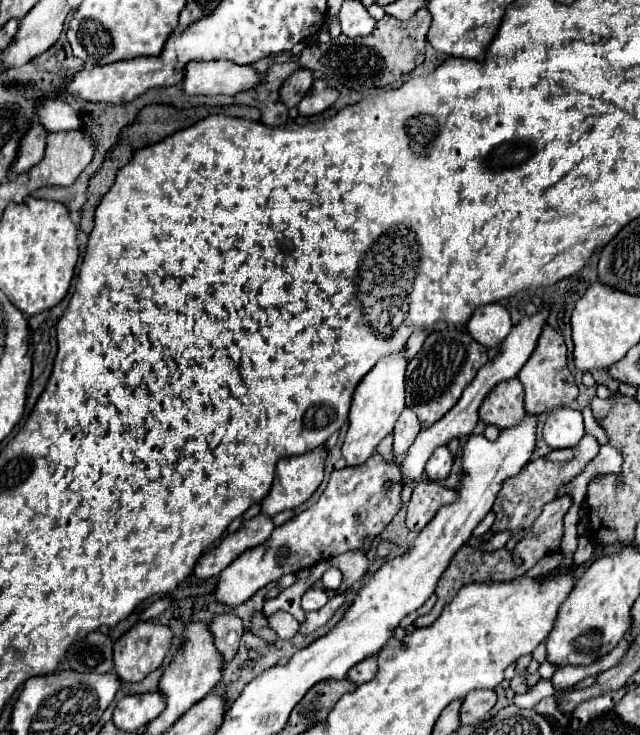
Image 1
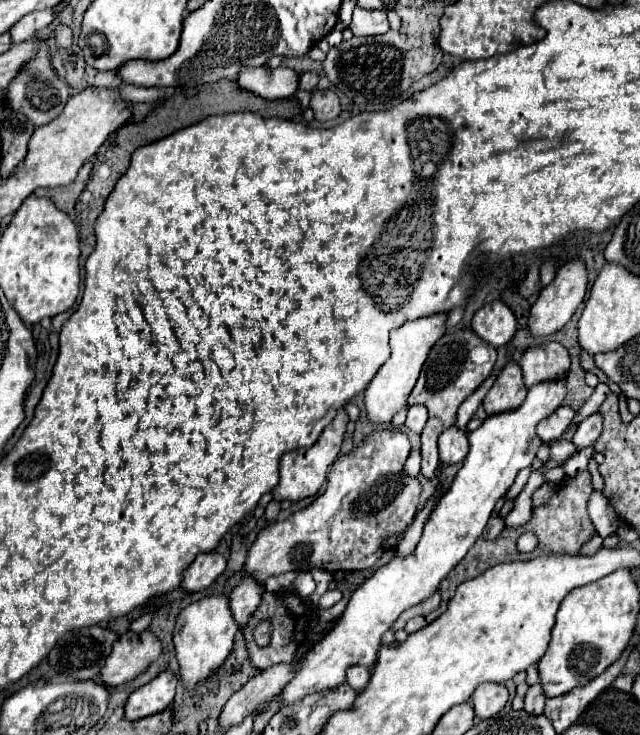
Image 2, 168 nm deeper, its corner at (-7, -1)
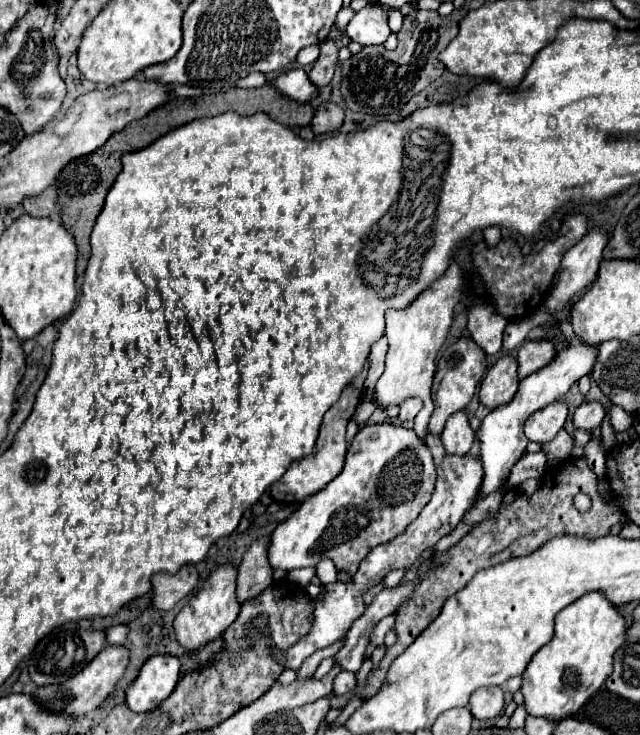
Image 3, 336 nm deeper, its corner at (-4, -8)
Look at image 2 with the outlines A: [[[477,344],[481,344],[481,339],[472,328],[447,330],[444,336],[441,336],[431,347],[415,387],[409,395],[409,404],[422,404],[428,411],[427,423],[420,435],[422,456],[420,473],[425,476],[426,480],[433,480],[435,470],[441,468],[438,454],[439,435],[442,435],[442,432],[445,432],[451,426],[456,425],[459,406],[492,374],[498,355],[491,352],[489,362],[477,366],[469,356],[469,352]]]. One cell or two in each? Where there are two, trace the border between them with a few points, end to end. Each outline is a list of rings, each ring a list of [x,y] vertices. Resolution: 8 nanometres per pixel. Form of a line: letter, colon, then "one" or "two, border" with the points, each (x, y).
A: one

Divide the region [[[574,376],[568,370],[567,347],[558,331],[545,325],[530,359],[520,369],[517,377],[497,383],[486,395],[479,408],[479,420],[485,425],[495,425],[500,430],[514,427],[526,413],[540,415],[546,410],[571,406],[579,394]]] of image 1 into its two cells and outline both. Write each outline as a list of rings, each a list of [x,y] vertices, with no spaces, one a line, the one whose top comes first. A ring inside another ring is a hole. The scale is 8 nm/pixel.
[[[545,325],[534,352],[520,369],[517,378],[521,381],[525,391],[524,408],[531,414],[540,415],[546,410],[571,406],[579,394],[575,378],[568,370],[567,347],[564,338],[548,325]]]
[[[517,377],[497,383],[486,395],[479,408],[479,420],[500,430],[514,427],[524,419],[525,391]]]

